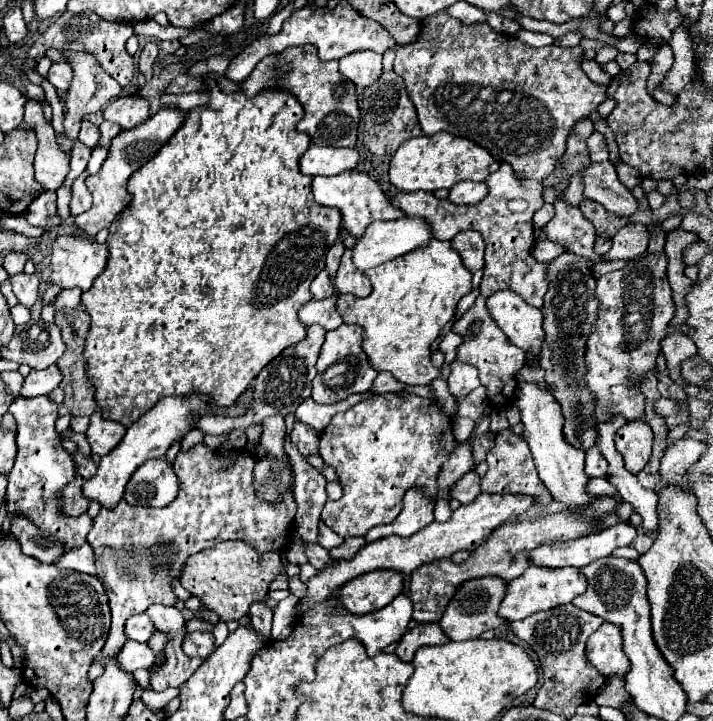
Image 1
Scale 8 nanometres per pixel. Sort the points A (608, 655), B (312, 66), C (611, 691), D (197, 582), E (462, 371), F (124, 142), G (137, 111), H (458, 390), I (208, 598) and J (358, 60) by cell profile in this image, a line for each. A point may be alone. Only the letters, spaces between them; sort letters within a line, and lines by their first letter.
A
B
C
D I
E H
F
G
J

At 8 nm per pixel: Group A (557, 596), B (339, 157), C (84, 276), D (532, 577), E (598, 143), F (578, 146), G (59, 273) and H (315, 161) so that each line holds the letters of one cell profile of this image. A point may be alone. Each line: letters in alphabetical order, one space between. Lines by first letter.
A D
B H
C G
E
F

